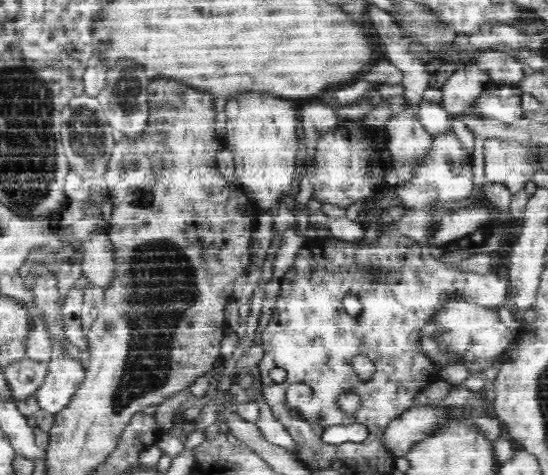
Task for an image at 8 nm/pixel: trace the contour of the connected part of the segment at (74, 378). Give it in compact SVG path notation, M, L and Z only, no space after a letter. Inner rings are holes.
M54 355L49 361L49 374L33 392L39 408L55 415L60 413L73 398L86 376L85 365L77 355Z

